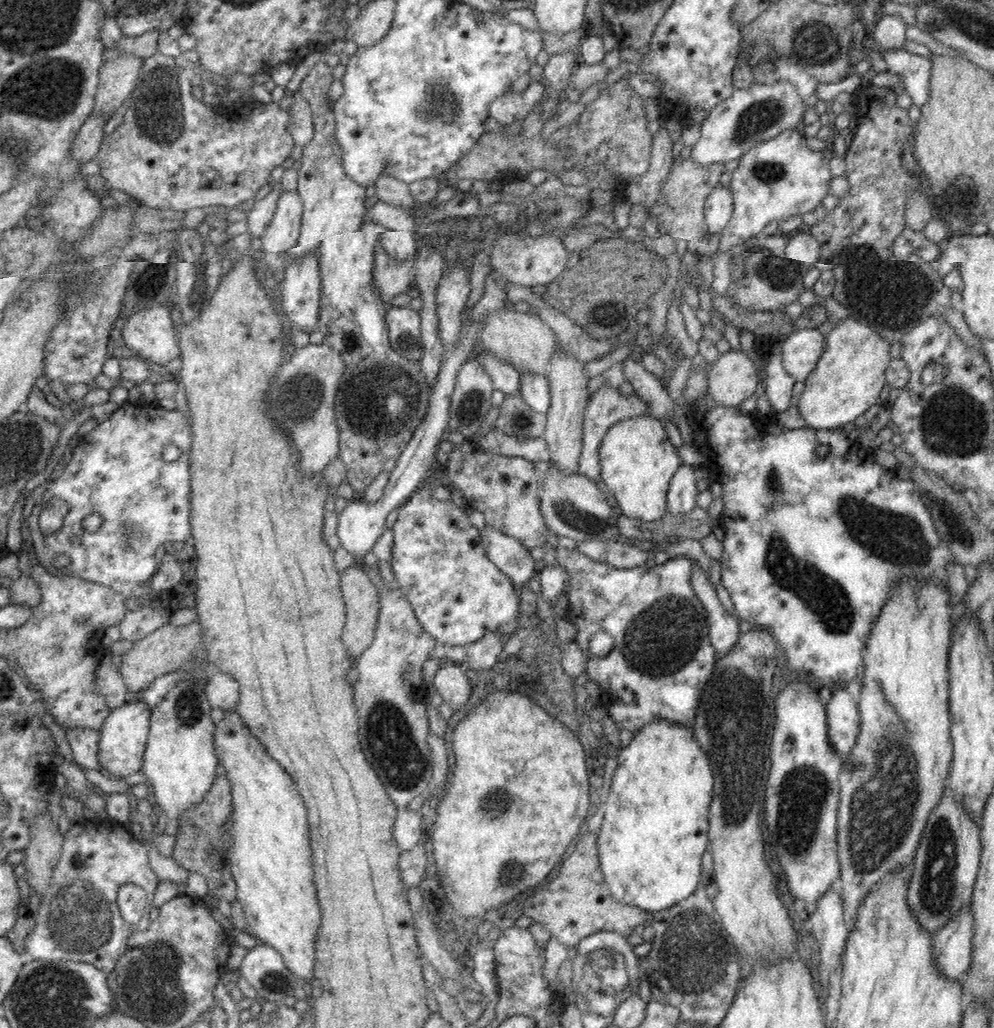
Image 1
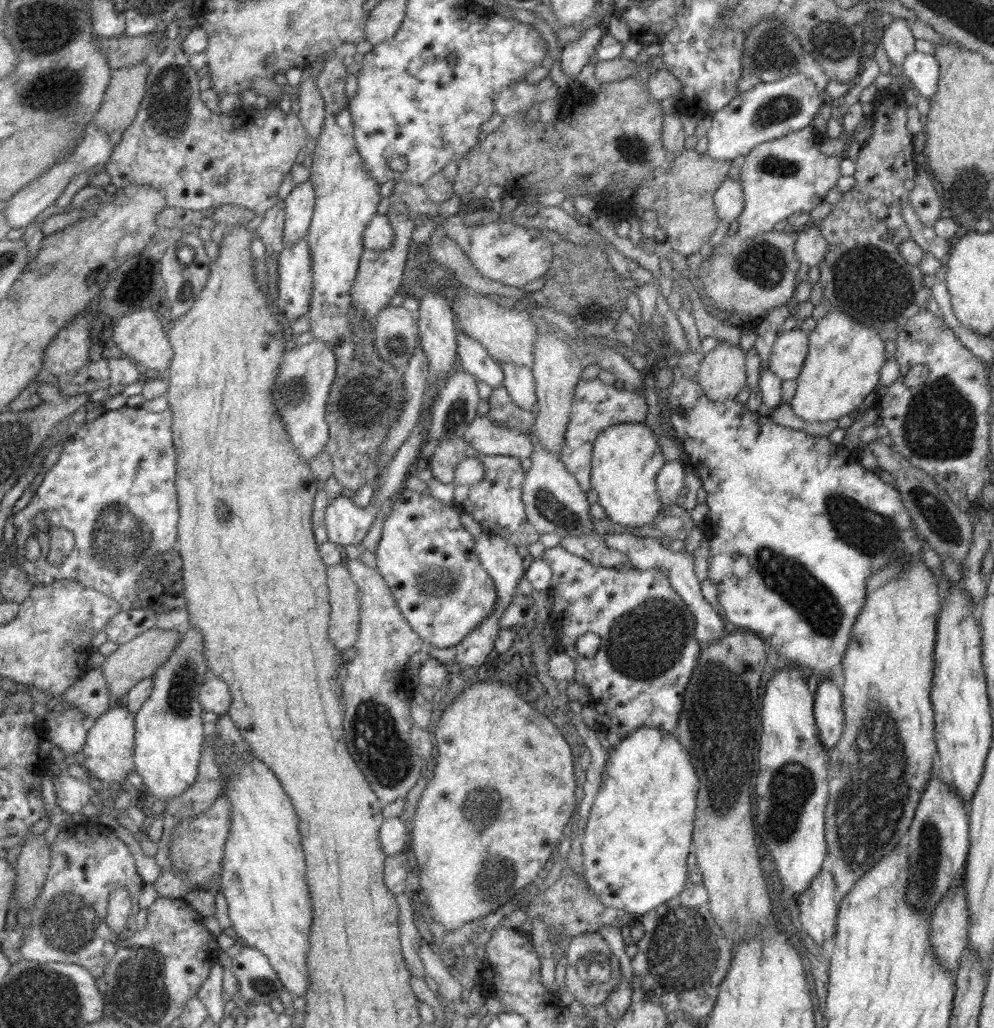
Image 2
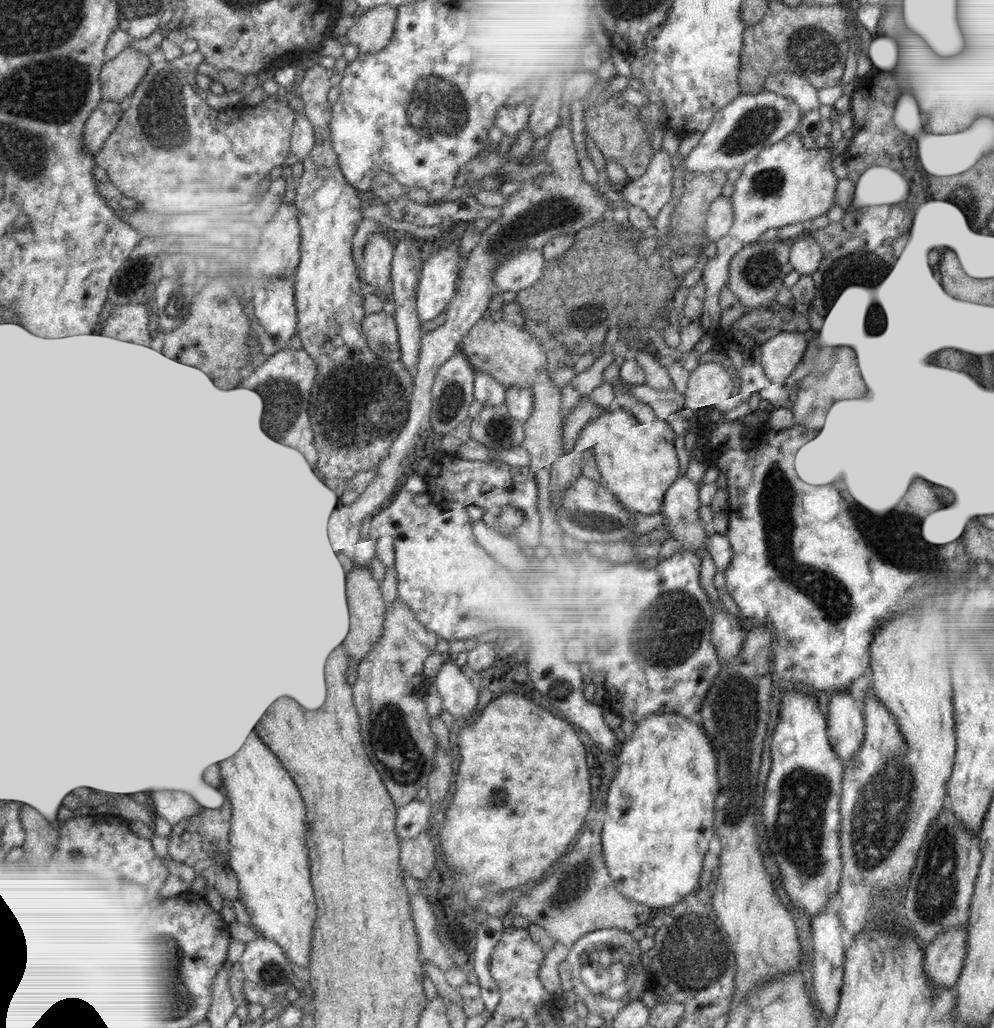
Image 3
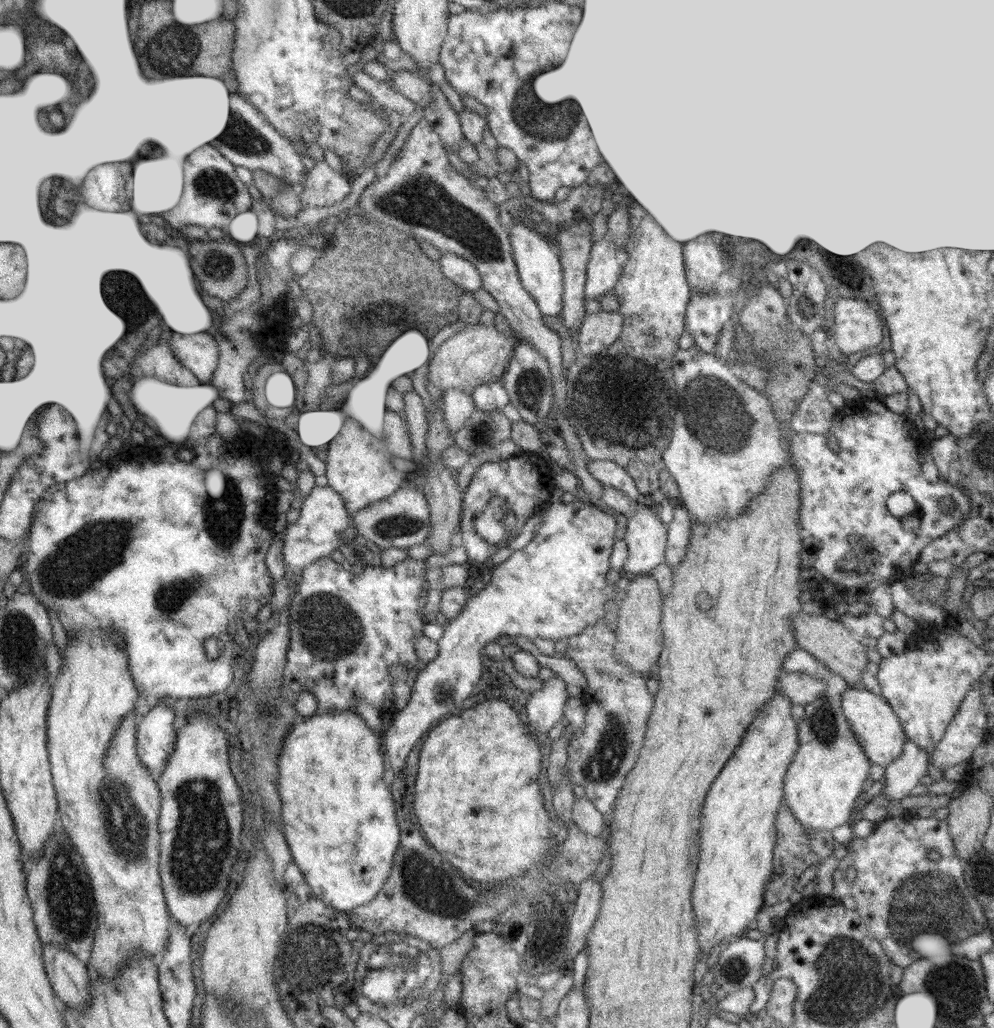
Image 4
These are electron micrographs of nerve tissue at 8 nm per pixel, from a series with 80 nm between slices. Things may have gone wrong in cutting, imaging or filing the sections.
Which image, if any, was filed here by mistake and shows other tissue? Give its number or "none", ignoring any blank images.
none

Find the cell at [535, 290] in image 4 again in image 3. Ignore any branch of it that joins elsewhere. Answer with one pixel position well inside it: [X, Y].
[437, 282]

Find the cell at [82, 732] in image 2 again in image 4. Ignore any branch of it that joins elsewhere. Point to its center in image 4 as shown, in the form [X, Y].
[902, 776]

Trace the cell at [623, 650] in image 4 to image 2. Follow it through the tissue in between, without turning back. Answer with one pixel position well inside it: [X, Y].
[343, 594]

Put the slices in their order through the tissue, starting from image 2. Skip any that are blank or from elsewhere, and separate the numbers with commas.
2, 1, 3, 4

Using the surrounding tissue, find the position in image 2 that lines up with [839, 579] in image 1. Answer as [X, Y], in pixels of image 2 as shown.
[827, 579]

